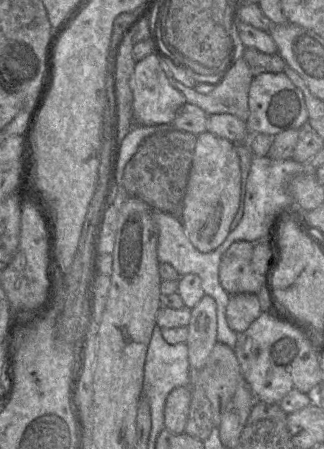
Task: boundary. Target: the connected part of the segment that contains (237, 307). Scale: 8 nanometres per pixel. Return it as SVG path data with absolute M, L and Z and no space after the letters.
M256 294L231 295L226 307L228 326L235 333L245 332L261 313Z

